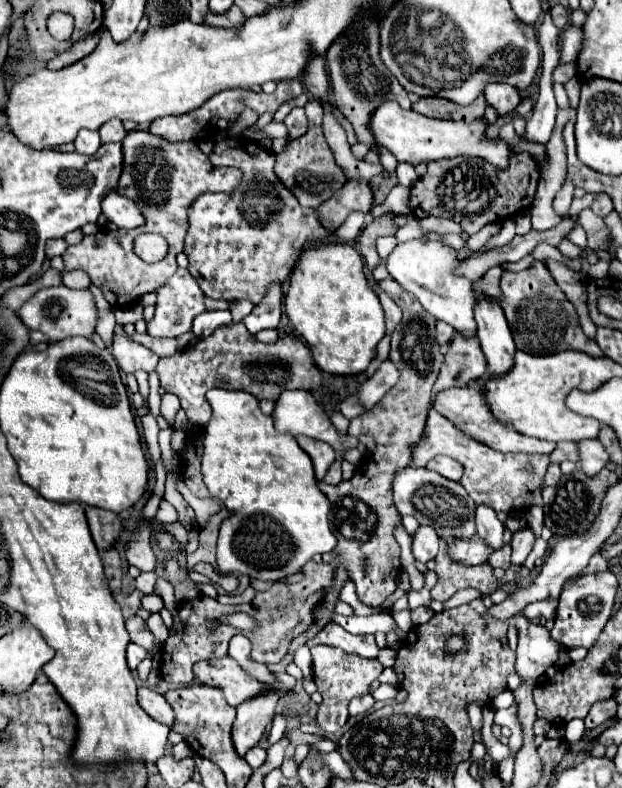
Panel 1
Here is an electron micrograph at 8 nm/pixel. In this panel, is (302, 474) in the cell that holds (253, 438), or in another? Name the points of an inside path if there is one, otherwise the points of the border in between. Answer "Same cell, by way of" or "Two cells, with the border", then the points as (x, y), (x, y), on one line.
Same cell, by way of (280, 452)

